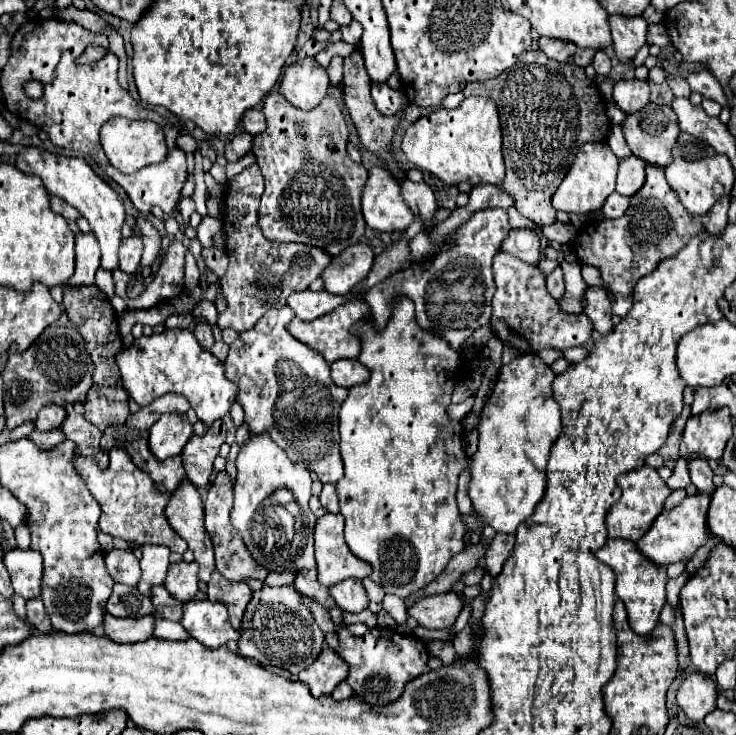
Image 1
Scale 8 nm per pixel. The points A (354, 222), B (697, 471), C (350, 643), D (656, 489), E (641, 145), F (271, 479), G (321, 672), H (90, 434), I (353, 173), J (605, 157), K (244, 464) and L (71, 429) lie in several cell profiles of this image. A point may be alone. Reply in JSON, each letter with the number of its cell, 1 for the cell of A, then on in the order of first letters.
{"A":1,"B":2,"C":3,"D":4,"E":5,"F":6,"G":7,"H":8,"I":1,"J":9,"K":6,"L":8}

